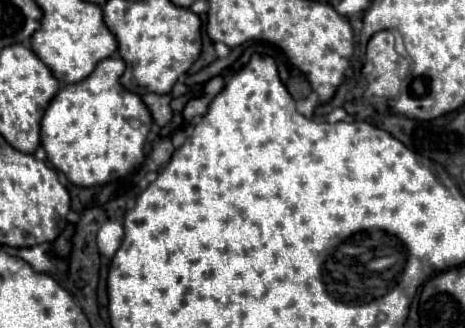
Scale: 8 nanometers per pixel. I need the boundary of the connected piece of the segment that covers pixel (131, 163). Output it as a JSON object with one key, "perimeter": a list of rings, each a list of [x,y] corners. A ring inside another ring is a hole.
{"perimeter":[[[111,56],[101,60],[89,78],[63,86],[57,96],[51,100],[49,108],[45,110],[45,116],[41,120],[41,146],[47,152],[47,160],[53,168],[63,172],[69,182],[77,186],[97,186],[105,184],[117,178],[127,176],[131,170],[137,168],[145,160],[143,144],[151,130],[151,114],[141,102],[141,96],[127,92],[119,84],[119,76],[125,70],[125,62],[119,56]]]}

